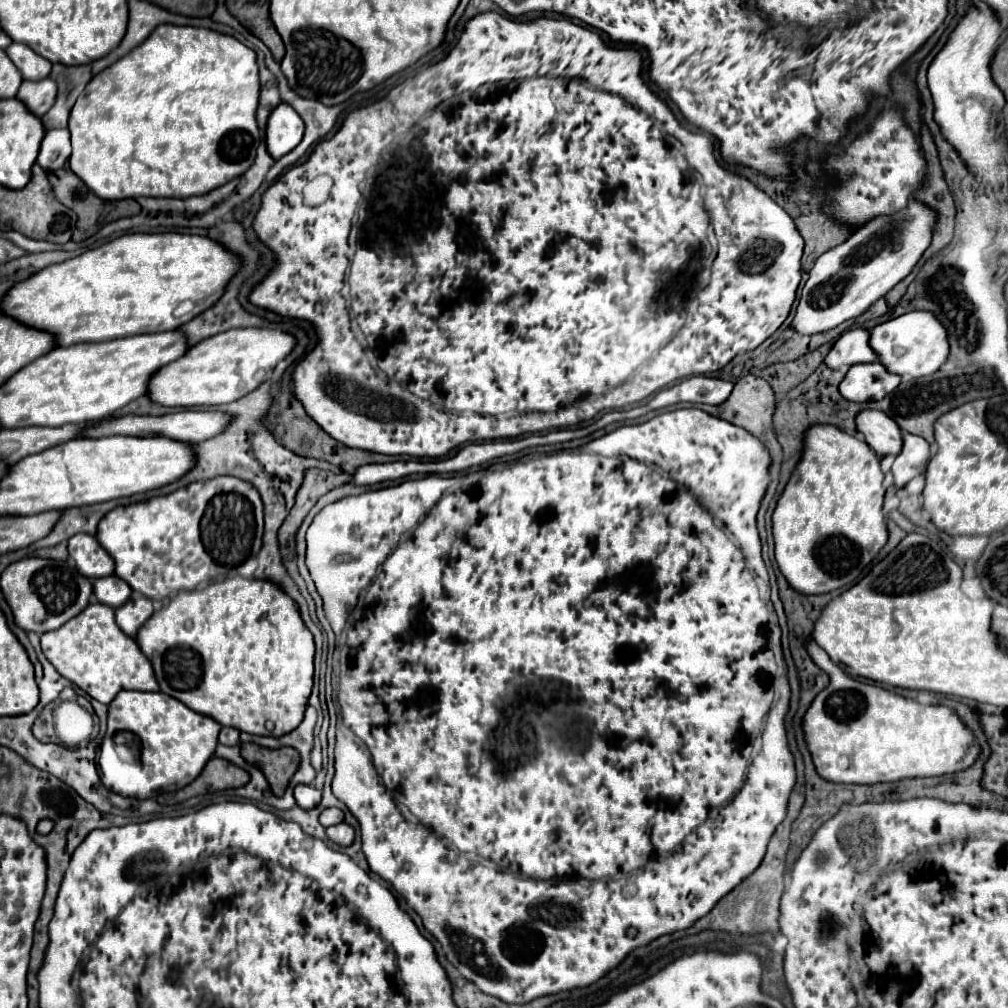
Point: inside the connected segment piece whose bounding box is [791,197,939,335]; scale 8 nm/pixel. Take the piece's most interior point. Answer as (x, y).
(844, 282)

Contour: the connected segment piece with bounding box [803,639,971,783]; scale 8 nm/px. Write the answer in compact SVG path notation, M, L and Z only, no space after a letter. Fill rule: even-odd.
M813 639L807 647L813 661L831 677L831 683L815 697L803 717L805 741L813 755L815 769L823 779L833 783L887 783L907 777L937 777L957 771L955 765L967 755L967 735L971 735L971 731L953 709L943 705L921 705L913 699L889 693L879 685L851 679L835 663L831 663Z

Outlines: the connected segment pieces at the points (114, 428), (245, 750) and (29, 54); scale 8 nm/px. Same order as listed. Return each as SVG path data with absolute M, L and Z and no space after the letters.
M179 411L179 413L169 413L161 417L137 417L137 415L125 415L125 417L115 417L111 421L111 429L99 429L99 433L87 433L87 437L101 437L101 435L139 435L139 437L175 437L181 441L207 441L211 437L221 435L233 421L231 413L225 411Z
M253 743L241 745L241 755L245 761L261 769L265 779L271 785L271 791L275 795L283 795L289 779L299 769L301 755L291 747L279 747L279 749L265 749Z
M13 43L7 47L9 59L15 63L15 67L21 71L23 79L29 81L41 81L51 73L51 63L37 53L33 53L27 45Z

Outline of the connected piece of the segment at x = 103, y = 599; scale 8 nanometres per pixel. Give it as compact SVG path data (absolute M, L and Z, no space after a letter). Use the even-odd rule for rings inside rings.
M115 575L101 577L101 579L95 579L91 583L93 583L93 595L95 595L95 599L99 603L103 603L103 605L113 607L113 609L121 607L131 597L131 593L133 593L131 587L123 579L115 577Z

